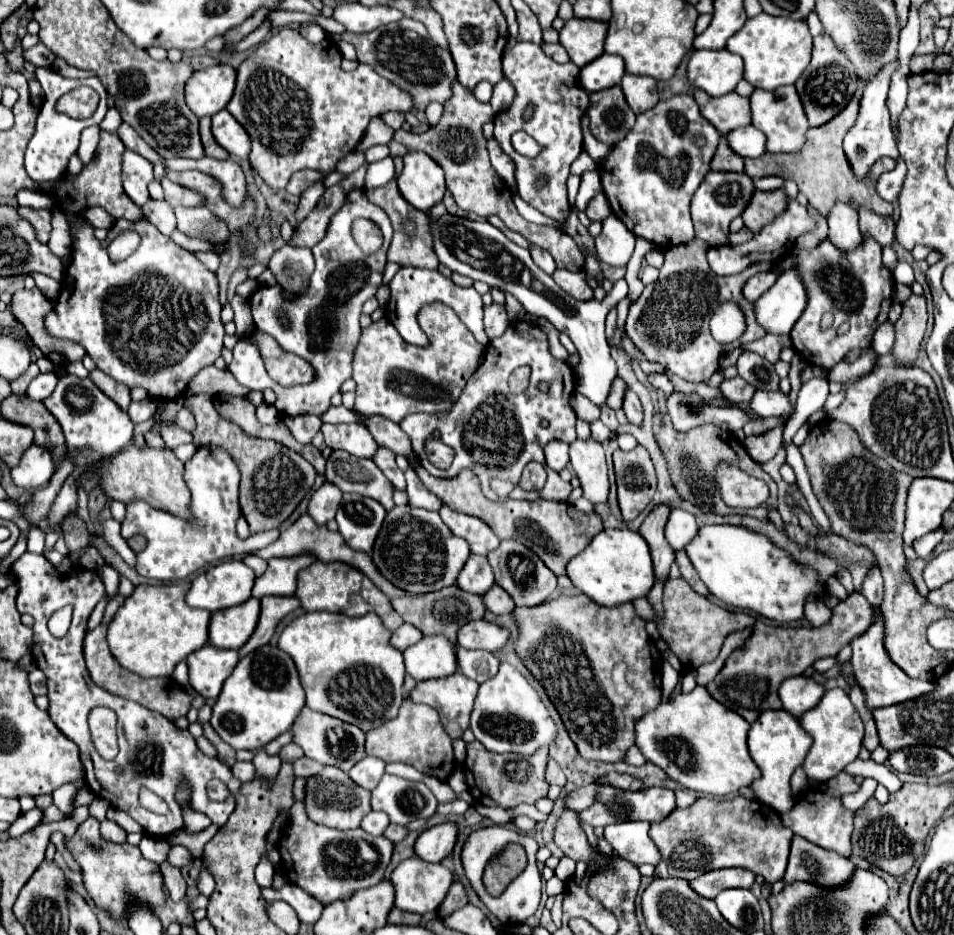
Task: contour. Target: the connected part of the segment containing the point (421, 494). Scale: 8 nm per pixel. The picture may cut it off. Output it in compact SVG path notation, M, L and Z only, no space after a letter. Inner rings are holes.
M412 468L406 470L406 482L408 482L408 498L410 504L416 508L426 508L426 510L440 510L442 502L426 490L426 486L420 482L420 478L416 476L416 472Z

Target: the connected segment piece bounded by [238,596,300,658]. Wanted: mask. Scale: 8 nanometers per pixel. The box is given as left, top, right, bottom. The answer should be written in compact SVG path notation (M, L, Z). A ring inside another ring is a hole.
M264 596L260 602L262 602L262 610L260 610L260 618L258 618L256 630L254 630L252 638L238 650L240 658L248 656L250 652L254 652L260 646L268 644L272 634L274 634L274 628L278 626L278 622L286 614L290 614L292 610L296 610L300 606L296 596Z

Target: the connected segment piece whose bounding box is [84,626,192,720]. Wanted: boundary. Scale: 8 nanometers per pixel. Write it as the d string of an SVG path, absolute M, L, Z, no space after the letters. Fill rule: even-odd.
M98 626L96 630L88 632L84 638L84 658L86 658L86 668L90 672L92 682L96 682L96 686L128 698L128 700L136 700L142 706L146 706L152 712L158 712L162 716L166 716L168 720L176 720L180 716L186 716L186 712L190 710L190 696L174 682L174 678L142 678L138 674L126 672L118 666L118 662L110 656L108 644L106 644L106 626Z

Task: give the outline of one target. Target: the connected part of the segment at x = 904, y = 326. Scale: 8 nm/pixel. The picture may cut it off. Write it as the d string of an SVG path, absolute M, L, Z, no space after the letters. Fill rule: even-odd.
M910 296L902 304L902 314L896 320L896 342L892 348L892 356L898 364L904 366L914 366L918 352L920 352L920 342L926 332L926 298L924 296Z

